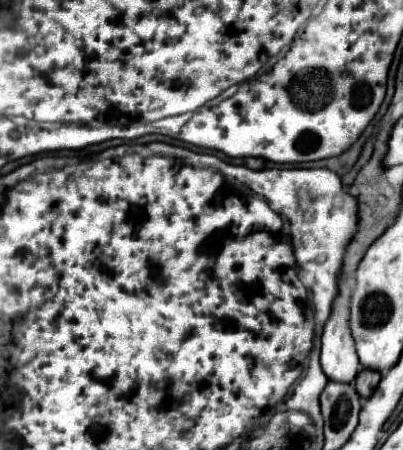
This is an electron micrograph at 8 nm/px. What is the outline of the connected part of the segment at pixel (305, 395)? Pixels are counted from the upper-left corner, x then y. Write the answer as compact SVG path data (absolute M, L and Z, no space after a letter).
M310 355L310 365L308 365L306 377L294 387L294 393L282 403L282 407L286 407L288 411L302 411L308 417L312 417L316 429L320 429L320 425L322 425L318 397L328 383L328 377L324 375L324 371L320 367L318 357L320 355Z

